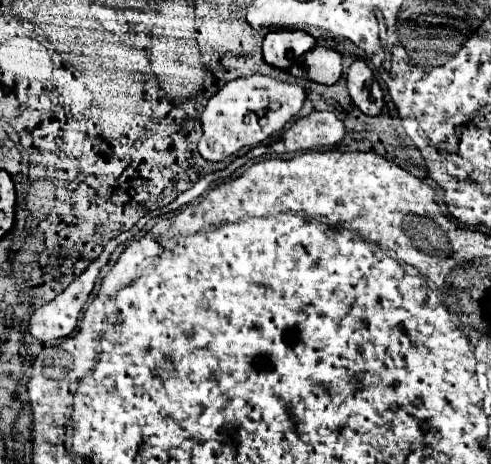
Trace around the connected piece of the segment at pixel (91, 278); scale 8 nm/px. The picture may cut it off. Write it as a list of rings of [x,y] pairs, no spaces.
[[[139,223],[139,225],[135,225],[133,229],[129,229],[129,231],[121,233],[121,235],[117,235],[115,239],[111,239],[111,241],[105,245],[103,253],[101,253],[97,259],[93,259],[93,261],[89,263],[89,267],[87,267],[87,269],[85,269],[79,276],[75,277],[73,283],[71,283],[63,293],[59,293],[53,301],[45,303],[43,307],[39,307],[39,309],[33,313],[33,317],[31,317],[31,325],[29,325],[29,333],[31,333],[35,339],[43,341],[43,343],[51,343],[51,341],[55,341],[55,339],[59,339],[59,337],[67,337],[67,335],[75,329],[75,325],[77,325],[79,311],[81,311],[81,307],[85,305],[85,301],[87,301],[87,297],[89,297],[89,293],[91,293],[91,289],[94,288],[101,267],[111,259],[111,255],[113,255],[113,251],[117,249],[117,245],[129,241],[129,239],[131,239],[135,233],[139,233],[143,227],[145,227],[145,225]]]

